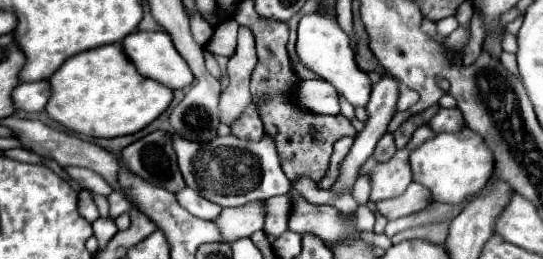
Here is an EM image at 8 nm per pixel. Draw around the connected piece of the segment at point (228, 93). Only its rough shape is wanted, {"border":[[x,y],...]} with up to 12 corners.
{"border":[[239,27],[229,57],[229,85],[219,97],[223,123],[239,117],[251,101],[249,77],[257,63],[249,29]]}

